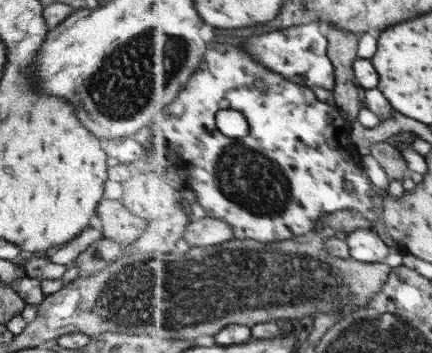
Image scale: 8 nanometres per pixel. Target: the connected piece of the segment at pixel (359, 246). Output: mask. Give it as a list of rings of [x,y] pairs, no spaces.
[[[371,228],[351,232],[347,234],[346,240],[350,244],[351,256],[363,263],[384,263],[392,251],[388,248],[388,244]]]

